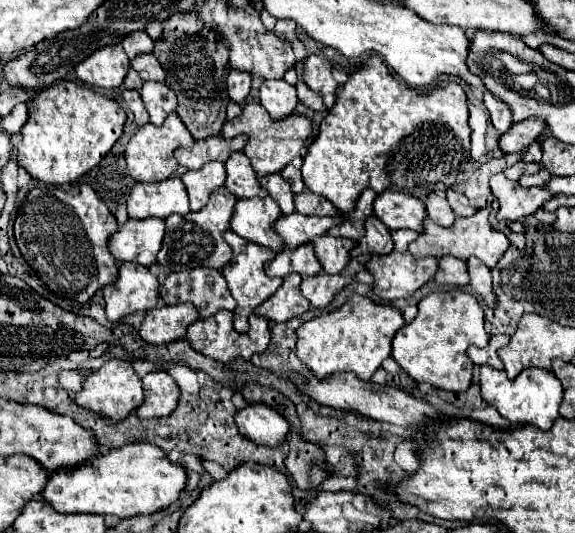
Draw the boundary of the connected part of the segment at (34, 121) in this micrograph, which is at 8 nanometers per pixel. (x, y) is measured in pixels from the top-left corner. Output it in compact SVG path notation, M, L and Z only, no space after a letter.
M59 80L39 90L27 102L27 108L29 118L21 128L17 160L33 178L47 184L75 182L97 166L121 136L125 124L125 110L115 100L71 80Z

